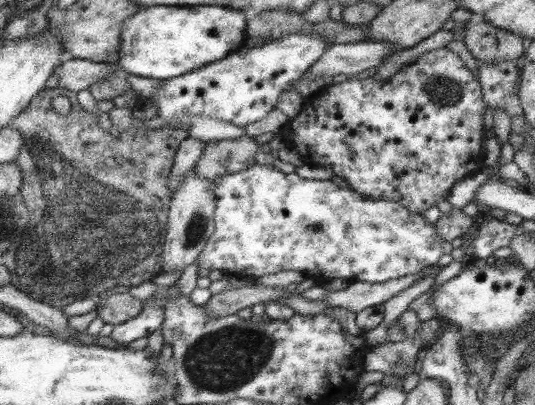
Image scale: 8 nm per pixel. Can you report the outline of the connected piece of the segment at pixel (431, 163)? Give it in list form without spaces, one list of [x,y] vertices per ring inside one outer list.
[[[445,47],[424,51],[417,58],[407,64],[403,64],[391,77],[375,81],[373,77],[363,79],[347,80],[340,83],[331,83],[321,91],[304,99],[302,112],[297,117],[287,122],[284,127],[283,139],[286,144],[303,158],[303,164],[327,166],[331,172],[345,181],[349,190],[356,191],[357,194],[364,195],[368,199],[384,199],[398,202],[403,207],[415,214],[421,214],[427,208],[436,206],[439,200],[445,200],[451,186],[460,178],[469,175],[469,172],[479,171],[483,168],[483,154],[481,154],[481,144],[483,144],[483,118],[485,118],[485,101],[483,90],[479,88],[477,78],[463,66],[461,58],[449,51]]]

